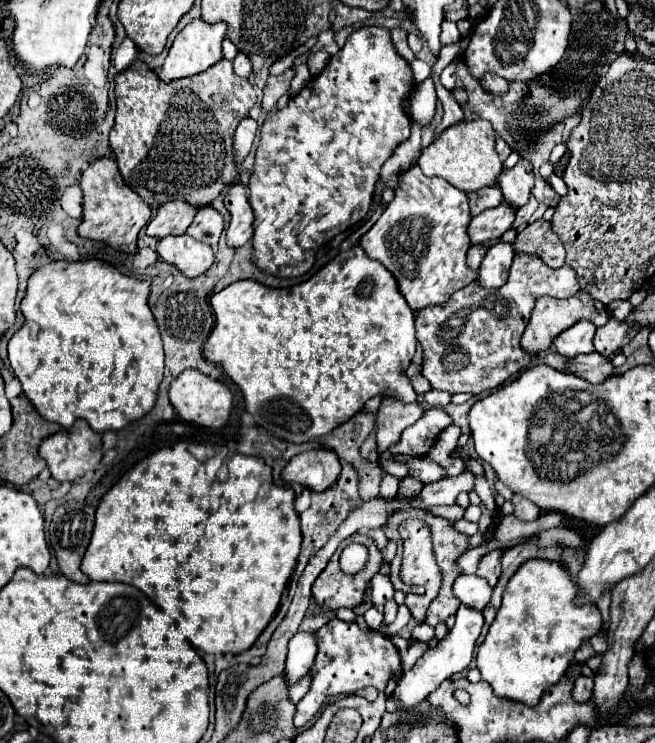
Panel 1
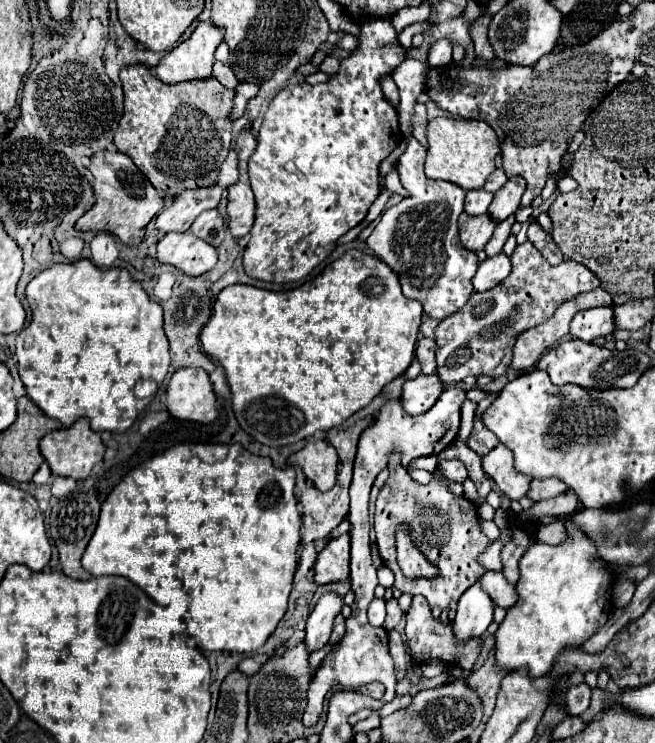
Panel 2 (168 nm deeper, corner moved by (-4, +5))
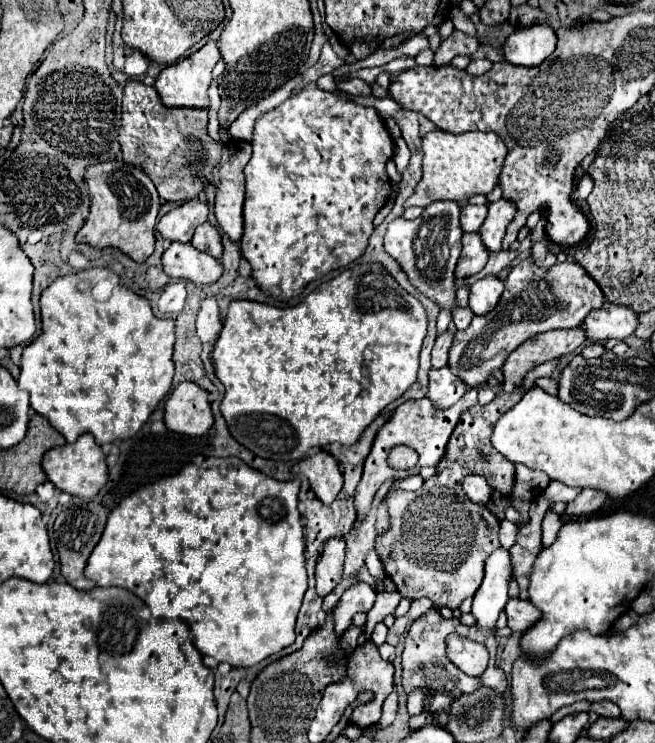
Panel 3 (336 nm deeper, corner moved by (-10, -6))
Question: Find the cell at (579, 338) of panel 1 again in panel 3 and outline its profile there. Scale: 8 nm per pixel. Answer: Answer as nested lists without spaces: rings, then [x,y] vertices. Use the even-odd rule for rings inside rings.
[[[604,302],[602,308],[590,312],[584,322],[586,336],[596,342],[606,342],[610,338],[624,340],[634,334],[638,326],[638,314],[630,306],[620,306],[612,302]]]

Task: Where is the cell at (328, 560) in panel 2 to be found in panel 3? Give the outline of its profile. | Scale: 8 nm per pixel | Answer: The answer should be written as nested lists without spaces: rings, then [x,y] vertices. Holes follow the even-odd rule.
[[[330,538],[324,544],[324,550],[316,564],[316,592],[318,596],[326,596],[334,590],[340,580],[342,564],[344,564],[344,550],[346,542],[342,538]]]

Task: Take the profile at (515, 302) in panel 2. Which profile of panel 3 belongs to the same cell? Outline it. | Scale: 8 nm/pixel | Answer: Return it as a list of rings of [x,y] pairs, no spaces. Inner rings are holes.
[[[568,256],[566,262],[552,268],[538,268],[532,258],[526,258],[510,270],[498,306],[486,316],[474,316],[466,330],[456,332],[448,366],[468,386],[478,386],[488,380],[492,370],[502,368],[508,354],[528,338],[548,330],[582,326],[584,318],[602,304],[600,286],[574,258]]]

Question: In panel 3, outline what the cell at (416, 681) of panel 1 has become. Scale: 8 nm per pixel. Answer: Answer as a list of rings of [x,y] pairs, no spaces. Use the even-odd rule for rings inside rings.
[[[506,548],[494,550],[484,568],[484,580],[474,594],[472,614],[478,620],[478,626],[482,628],[496,628],[498,614],[504,610],[508,602],[508,584],[512,580],[512,562]]]

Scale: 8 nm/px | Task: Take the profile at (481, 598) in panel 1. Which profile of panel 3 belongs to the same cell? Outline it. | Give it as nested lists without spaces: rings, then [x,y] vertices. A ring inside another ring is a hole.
[[[508,600],[504,610],[508,614],[508,628],[520,634],[532,628],[542,618],[542,612],[528,600]]]

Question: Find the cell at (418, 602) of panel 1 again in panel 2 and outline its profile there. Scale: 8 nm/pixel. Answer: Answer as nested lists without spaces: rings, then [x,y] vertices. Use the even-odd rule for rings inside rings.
[[[420,595],[412,599],[412,605],[406,613],[406,643],[410,647],[410,655],[414,661],[424,663],[424,661],[430,661],[432,657],[440,657],[442,661],[448,661],[450,665],[454,663],[460,665],[464,669],[464,677],[468,677],[480,653],[480,641],[468,641],[468,645],[452,645],[452,624],[442,625],[440,621],[436,621],[430,613],[428,601]]]

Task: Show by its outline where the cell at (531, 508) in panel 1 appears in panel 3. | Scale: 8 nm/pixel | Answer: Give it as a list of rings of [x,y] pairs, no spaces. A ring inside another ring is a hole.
[[[550,482],[548,488],[544,490],[544,494],[552,502],[572,502],[580,494],[580,490],[572,488],[572,486],[566,486],[562,482]]]

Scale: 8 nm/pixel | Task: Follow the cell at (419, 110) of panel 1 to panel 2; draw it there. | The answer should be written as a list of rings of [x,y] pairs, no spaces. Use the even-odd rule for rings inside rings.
[[[438,39],[432,47],[430,47],[430,55],[428,55],[428,65],[430,67],[440,67],[440,65],[448,65],[452,61],[452,45],[448,39]]]

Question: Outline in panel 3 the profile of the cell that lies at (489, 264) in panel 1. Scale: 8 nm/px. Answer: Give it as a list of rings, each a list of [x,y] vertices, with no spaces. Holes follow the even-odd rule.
[[[486,276],[470,286],[470,300],[468,308],[474,316],[486,316],[500,300],[504,282],[496,276]]]

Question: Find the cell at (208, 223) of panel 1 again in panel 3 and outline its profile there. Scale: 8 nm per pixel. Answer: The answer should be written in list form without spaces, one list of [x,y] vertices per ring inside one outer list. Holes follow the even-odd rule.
[[[204,222],[204,224],[200,224],[200,226],[196,228],[190,244],[192,244],[196,250],[206,252],[206,254],[210,254],[210,256],[214,256],[214,258],[220,258],[220,256],[222,256],[220,232],[218,232],[212,224],[208,224],[208,222]]]

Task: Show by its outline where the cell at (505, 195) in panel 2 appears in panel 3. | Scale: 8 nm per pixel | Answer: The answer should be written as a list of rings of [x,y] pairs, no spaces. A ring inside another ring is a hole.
[[[496,200],[488,206],[486,222],[480,228],[480,238],[488,252],[502,250],[502,238],[512,216],[514,216],[514,204],[510,204],[508,200]]]

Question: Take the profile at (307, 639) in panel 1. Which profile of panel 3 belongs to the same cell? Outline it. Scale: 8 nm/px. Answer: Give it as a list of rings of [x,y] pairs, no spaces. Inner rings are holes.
[[[356,582],[354,586],[350,586],[334,608],[336,632],[344,634],[344,630],[348,630],[352,624],[352,616],[356,612],[368,612],[372,608],[374,600],[376,600],[376,592],[368,584]]]

